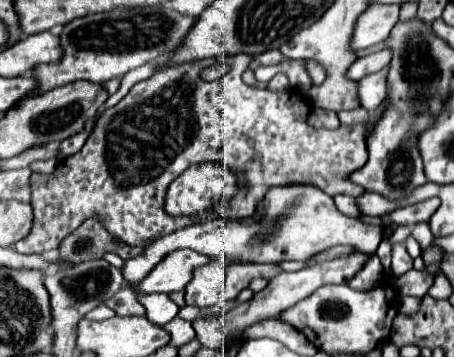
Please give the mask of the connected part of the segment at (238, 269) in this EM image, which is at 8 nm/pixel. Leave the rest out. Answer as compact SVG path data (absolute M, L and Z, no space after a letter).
M233 264L227 268L227 278L225 278L225 290L223 298L233 300L243 288L249 286L251 278L255 276L265 276L265 274L275 274L275 266L263 266L263 264Z

